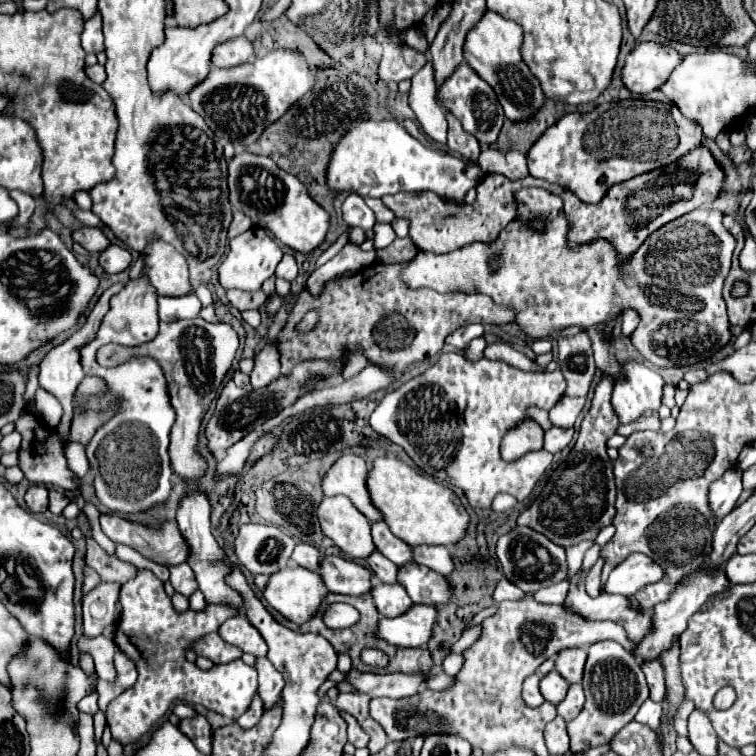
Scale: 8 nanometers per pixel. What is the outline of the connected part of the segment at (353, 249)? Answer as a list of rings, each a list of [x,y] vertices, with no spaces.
[[[347,242],[335,258],[313,270],[313,274],[307,280],[307,288],[309,292],[321,292],[327,280],[333,280],[337,274],[345,270],[361,270],[371,262],[375,262],[375,252],[363,252],[357,244]]]

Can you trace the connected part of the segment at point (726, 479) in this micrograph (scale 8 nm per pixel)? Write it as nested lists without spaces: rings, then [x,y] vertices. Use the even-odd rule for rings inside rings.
[[[739,468],[727,470],[725,476],[721,476],[721,480],[711,484],[709,504],[711,504],[717,520],[727,516],[727,512],[731,512],[731,508],[735,508],[741,492],[743,492],[743,484],[741,484],[741,470]]]

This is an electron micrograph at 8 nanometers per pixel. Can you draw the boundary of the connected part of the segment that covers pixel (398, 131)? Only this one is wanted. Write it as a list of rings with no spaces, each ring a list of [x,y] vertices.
[[[365,120],[353,124],[335,144],[329,154],[327,164],[327,186],[333,192],[355,192],[359,196],[371,196],[381,198],[385,194],[397,194],[397,192],[413,192],[413,190],[433,190],[439,192],[447,202],[463,204],[463,196],[469,188],[475,188],[481,180],[483,172],[477,164],[467,164],[465,160],[449,154],[449,152],[437,152],[425,148],[421,142],[417,142],[413,136],[407,134],[407,130],[395,122],[395,120]]]

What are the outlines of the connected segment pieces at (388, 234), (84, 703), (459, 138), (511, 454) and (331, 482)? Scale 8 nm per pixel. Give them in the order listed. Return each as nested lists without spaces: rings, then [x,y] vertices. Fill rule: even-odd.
[[[375,224],[375,250],[383,250],[387,248],[393,240],[395,240],[395,232],[389,224]]]
[[[97,692],[87,694],[87,696],[85,696],[77,706],[79,706],[79,710],[83,710],[83,712],[95,714],[95,712],[97,712]]]
[[[447,116],[449,120],[449,134],[447,134],[447,148],[467,160],[477,160],[479,152],[481,152],[481,144],[473,138],[467,136],[467,132],[463,132],[459,120],[455,120],[455,116]]]
[[[523,420],[511,428],[501,442],[503,460],[519,460],[527,452],[537,452],[543,448],[543,428],[535,420]]]
[[[343,454],[333,462],[333,466],[323,476],[321,488],[325,496],[337,496],[337,494],[347,496],[353,502],[353,506],[373,522],[383,516],[379,510],[373,508],[369,500],[365,488],[365,476],[367,476],[367,462],[357,454]]]

